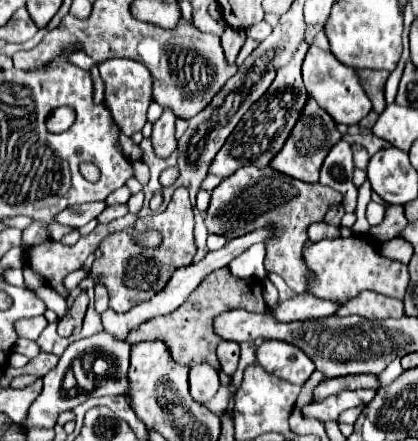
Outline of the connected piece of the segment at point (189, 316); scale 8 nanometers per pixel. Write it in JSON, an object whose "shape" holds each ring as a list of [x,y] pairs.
{"shape":[[[224,267],[224,269],[212,271],[176,311],[140,323],[140,327],[136,327],[128,333],[126,341],[134,345],[134,343],[140,343],[140,341],[152,341],[152,339],[160,337],[162,341],[168,343],[170,353],[176,361],[180,361],[188,367],[206,361],[214,369],[220,371],[220,363],[218,357],[216,357],[216,345],[220,343],[220,337],[216,337],[212,321],[214,321],[216,315],[220,315],[224,311],[230,311],[230,309],[246,309],[246,311],[252,311],[252,313],[264,313],[268,307],[262,299],[262,283],[260,281],[238,279],[238,277],[230,275],[230,271]]]}

